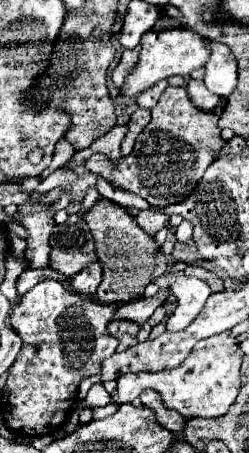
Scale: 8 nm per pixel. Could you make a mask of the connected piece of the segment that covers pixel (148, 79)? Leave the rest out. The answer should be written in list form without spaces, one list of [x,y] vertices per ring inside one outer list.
[[[177,27],[177,29],[169,29],[169,31],[147,31],[141,39],[139,61],[137,61],[135,69],[131,71],[131,75],[127,77],[125,85],[119,89],[123,103],[133,105],[139,91],[153,87],[161,79],[167,79],[171,75],[187,77],[191,71],[195,71],[207,63],[209,53],[211,51],[207,47],[207,39],[201,39],[201,35],[193,33],[191,29],[179,29]]]

